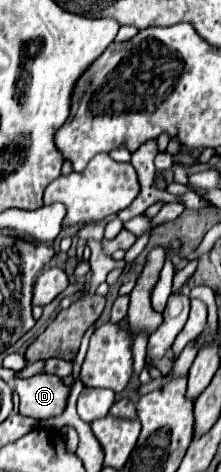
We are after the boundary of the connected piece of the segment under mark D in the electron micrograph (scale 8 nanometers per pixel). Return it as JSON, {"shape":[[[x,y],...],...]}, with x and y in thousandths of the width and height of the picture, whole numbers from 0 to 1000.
{"shape":[[[172,790],[127,803],[72,803],[72,833],[90,841],[90,875],[145,888],[226,888],[299,871],[317,816],[262,794]]]}

